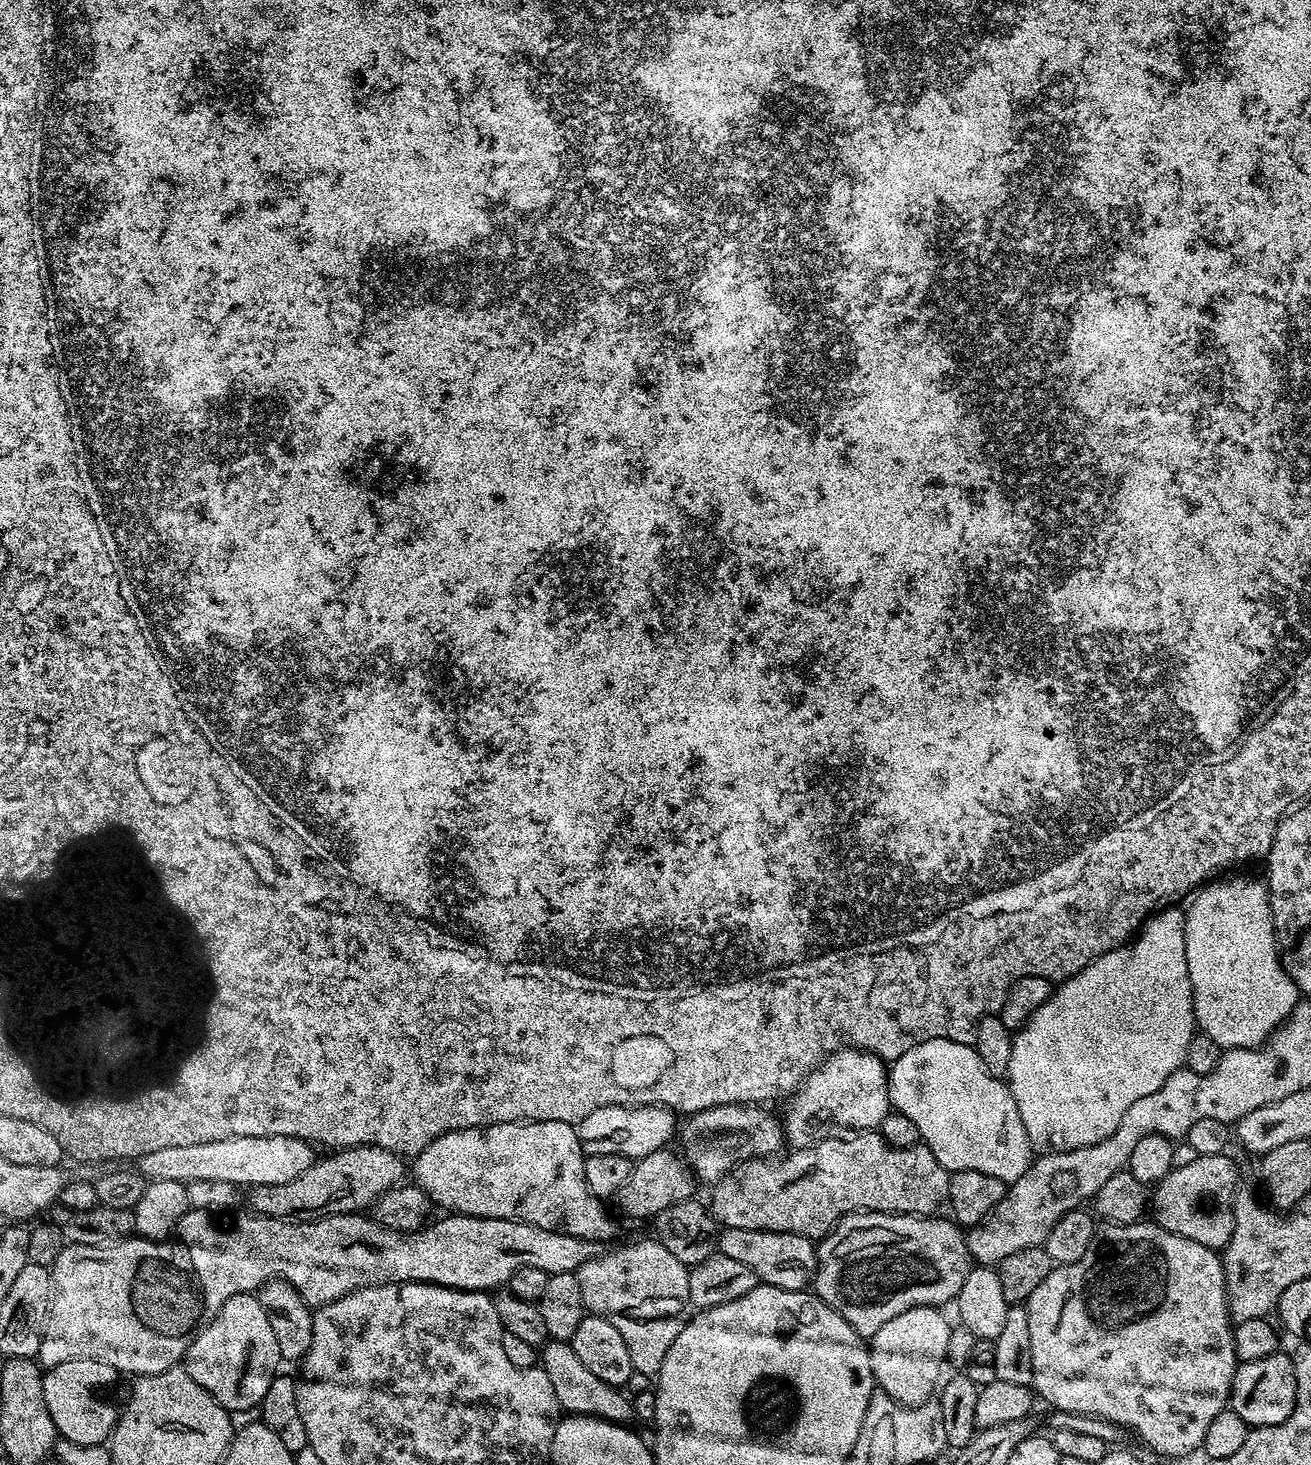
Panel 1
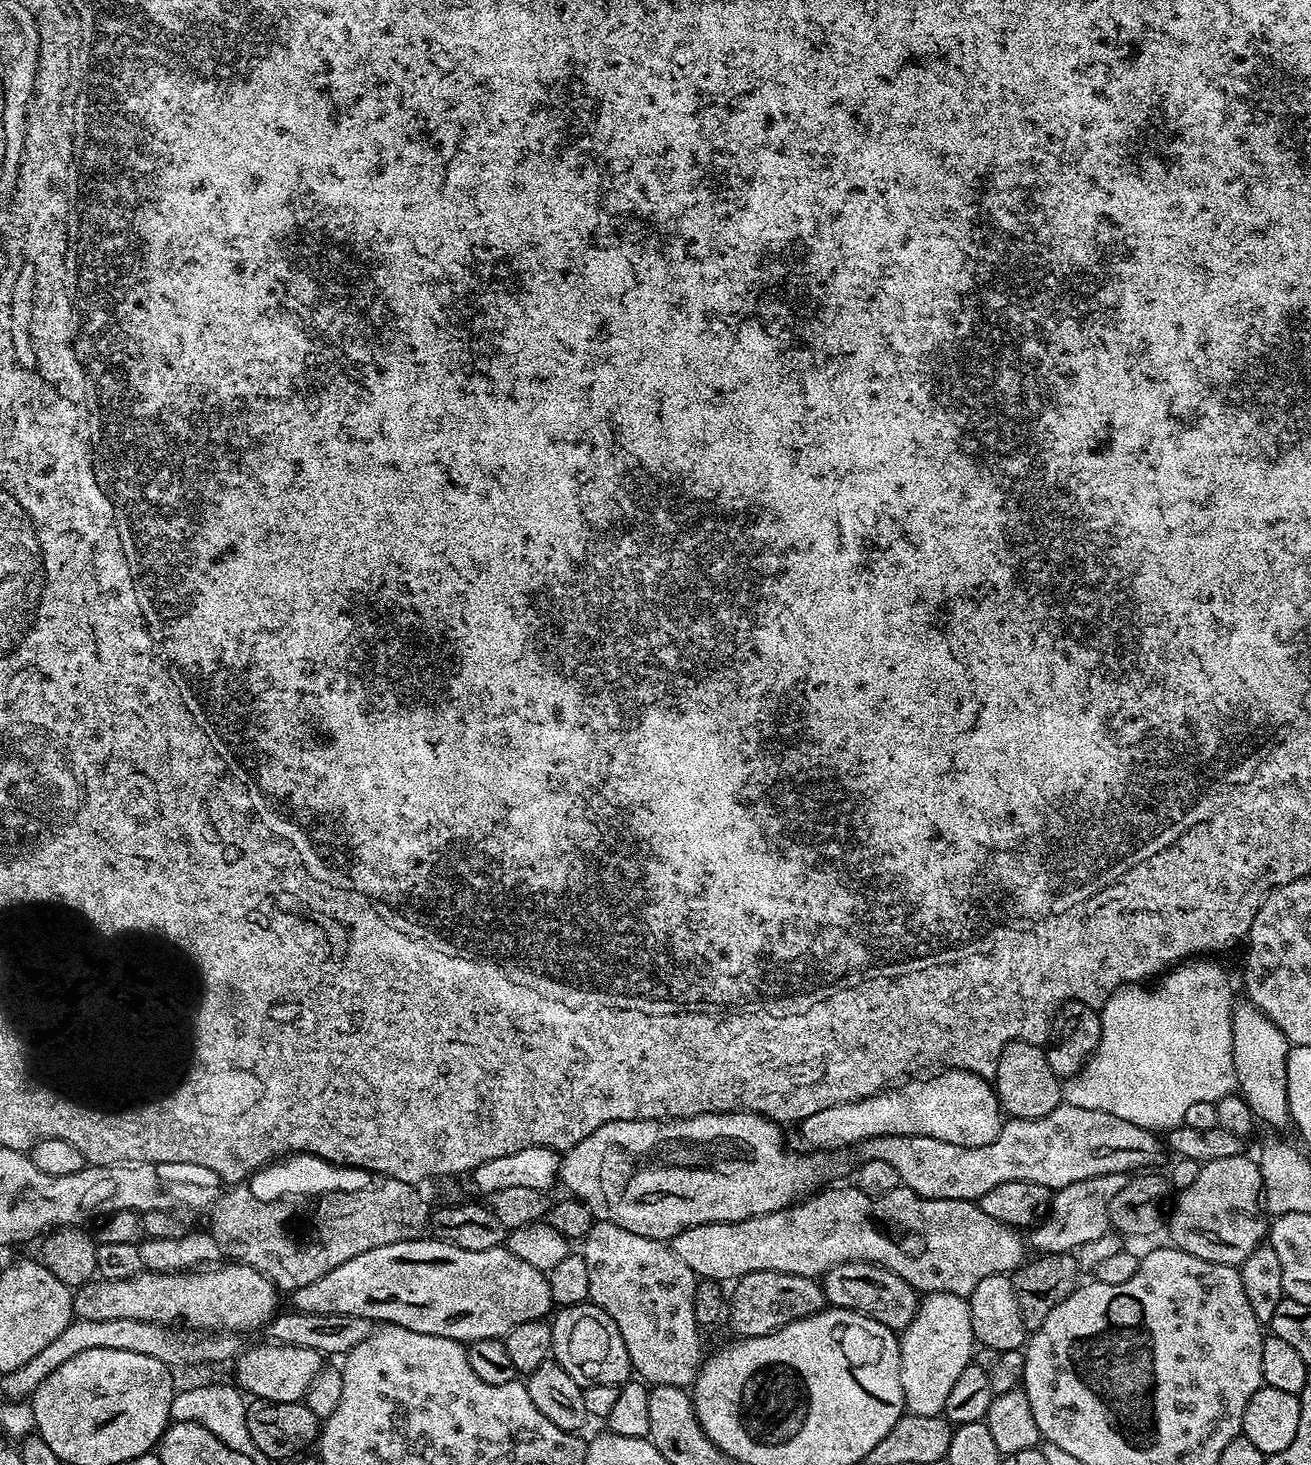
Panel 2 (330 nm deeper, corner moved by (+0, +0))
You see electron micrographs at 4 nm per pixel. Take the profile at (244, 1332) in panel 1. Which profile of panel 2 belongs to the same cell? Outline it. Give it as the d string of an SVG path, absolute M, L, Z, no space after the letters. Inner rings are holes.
M259 1342L253 1346L245 1347L235 1361L235 1383L249 1397L257 1400L273 1400L274 1402L301 1403L308 1392L312 1379L320 1373L322 1367L321 1353L309 1348Z

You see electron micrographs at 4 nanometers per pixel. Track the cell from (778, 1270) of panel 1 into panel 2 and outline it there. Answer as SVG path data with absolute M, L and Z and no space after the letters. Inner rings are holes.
M861 1260L839 1264L825 1272L822 1277L824 1299L831 1307L849 1308L861 1312L864 1316L882 1322L882 1326L891 1328L900 1334L911 1324L918 1305L918 1293L898 1274L878 1264L867 1264Z

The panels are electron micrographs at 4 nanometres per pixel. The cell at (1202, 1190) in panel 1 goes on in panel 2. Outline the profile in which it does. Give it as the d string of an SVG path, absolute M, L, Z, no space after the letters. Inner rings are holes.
M1241 1154L1234 1158L1218 1158L1209 1164L1200 1165L1200 1173L1198 1178L1194 1178L1194 1183L1175 1193L1174 1203L1166 1216L1166 1232L1172 1235L1171 1243L1183 1252L1194 1254L1206 1262L1239 1266L1254 1249L1265 1243L1270 1220L1266 1215L1263 1198L1262 1174L1252 1156Z

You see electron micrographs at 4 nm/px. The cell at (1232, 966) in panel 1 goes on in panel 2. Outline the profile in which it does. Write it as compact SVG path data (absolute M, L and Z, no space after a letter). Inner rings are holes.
M1251 1002L1237 1003L1232 1009L1232 1029L1234 1030L1234 1066L1236 1082L1244 1101L1250 1106L1257 1121L1269 1124L1269 1129L1280 1130L1289 1123L1288 1091L1286 1090L1286 1066L1290 1045L1288 1039L1259 1012Z

